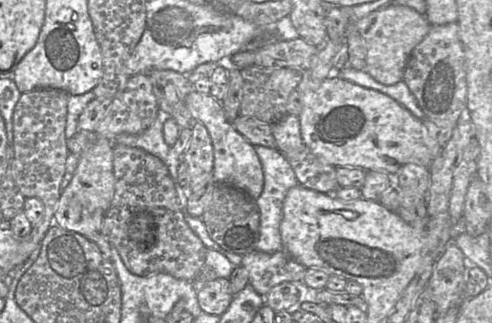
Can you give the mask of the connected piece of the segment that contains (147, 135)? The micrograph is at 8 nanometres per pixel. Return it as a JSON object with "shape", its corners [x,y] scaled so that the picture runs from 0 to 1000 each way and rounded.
{"shape":[[[323,353],[313,378],[293,406],[280,415],[242,415],[230,427],[230,455],[246,446],[260,455],[278,455],[321,486],[339,514],[348,548],[358,563],[362,517],[366,508],[364,483],[343,452],[331,424],[331,384],[335,362]]]}

